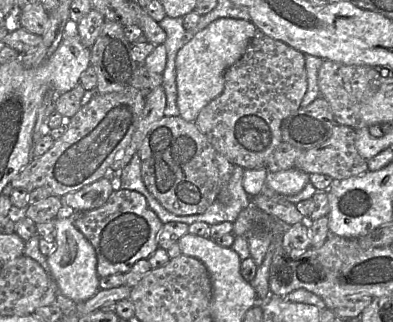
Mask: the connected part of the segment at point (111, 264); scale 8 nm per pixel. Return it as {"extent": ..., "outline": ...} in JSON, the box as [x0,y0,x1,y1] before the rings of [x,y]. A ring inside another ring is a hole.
{"extent":[57,190,163,277],"outline":[[[115,190],[102,206],[91,210],[77,211],[63,206],[57,217],[69,217],[92,244],[97,257],[96,271],[99,277],[125,274],[138,260],[148,259],[159,247],[157,236],[163,223],[144,195],[134,190]]]}

